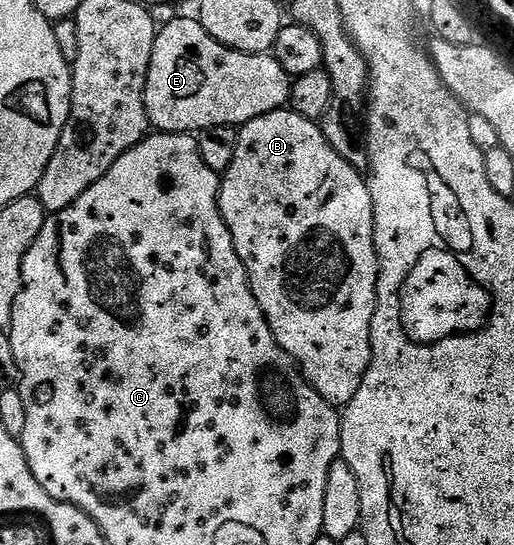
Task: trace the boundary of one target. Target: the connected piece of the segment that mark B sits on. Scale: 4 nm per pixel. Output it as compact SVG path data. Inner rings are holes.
M284 108L274 110L265 116L257 116L244 126L238 127L237 156L233 156L233 164L222 171L219 184L219 211L233 236L233 244L237 248L237 256L247 269L247 279L253 288L253 296L257 296L257 304L261 304L261 312L265 312L265 320L281 348L295 361L303 378L323 399L336 408L346 408L357 396L357 388L361 388L361 380L371 363L371 325L375 315L375 299L379 296L379 257L375 247L375 217L373 216L373 200L371 189L367 186L367 178L360 171L352 168L347 161L325 140L319 122L305 120L295 110Z

